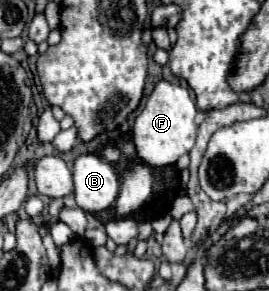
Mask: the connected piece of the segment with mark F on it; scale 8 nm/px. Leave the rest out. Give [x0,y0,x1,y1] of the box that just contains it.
[132,80,198,168]

